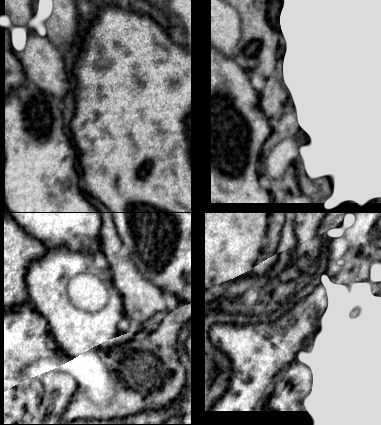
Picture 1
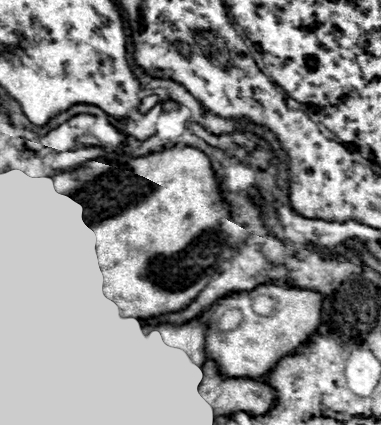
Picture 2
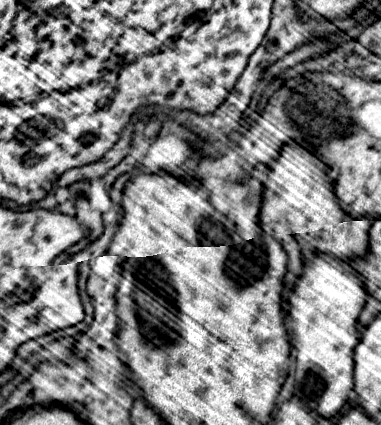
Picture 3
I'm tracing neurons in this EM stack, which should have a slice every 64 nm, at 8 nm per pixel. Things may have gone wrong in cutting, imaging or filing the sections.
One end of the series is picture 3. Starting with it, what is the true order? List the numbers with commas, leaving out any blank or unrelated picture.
3, 2, 1

